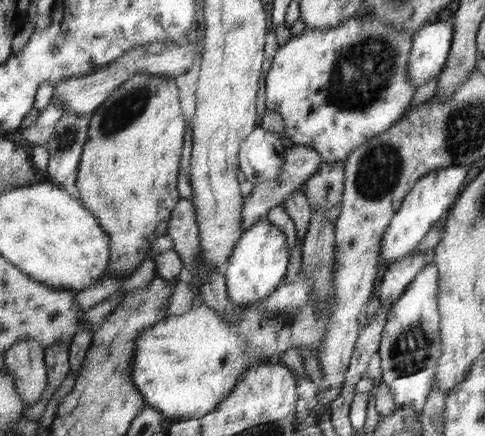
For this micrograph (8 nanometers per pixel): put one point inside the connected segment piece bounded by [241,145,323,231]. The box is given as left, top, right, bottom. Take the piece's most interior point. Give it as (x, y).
(300, 162)

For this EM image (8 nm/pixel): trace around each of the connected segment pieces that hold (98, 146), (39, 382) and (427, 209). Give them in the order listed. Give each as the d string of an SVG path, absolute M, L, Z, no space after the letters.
M138 74L133 75L127 82L123 82L115 92L92 114L89 124L89 140L83 146L83 154L77 174L77 189L79 189L79 197L89 210L93 211L93 216L99 219L101 226L109 233L111 237L112 256L109 260L108 272L106 276L130 276L138 266L140 266L143 258L154 258L156 255L151 253L153 249L153 241L159 239L161 235L168 235L169 221L172 218L172 212L176 209L177 204L182 196L177 190L177 182L179 180L179 168L181 164L181 154L185 148L185 134L187 134L187 122L183 116L183 108L181 108L181 90L177 86L175 78L165 78L165 76Z
M35 340L21 341L6 354L6 367L16 377L22 401L34 405L47 390L45 349Z
M447 166L442 170L437 169L431 172L417 181L413 190L405 197L396 216L393 217L381 242L381 260L385 266L405 257L406 254L413 253L429 232L445 221L445 217L462 193L461 188L467 180L467 174L469 174L467 166Z

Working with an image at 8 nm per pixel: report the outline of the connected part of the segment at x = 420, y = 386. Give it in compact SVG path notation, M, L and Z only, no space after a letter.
M431 261L411 282L403 296L389 307L387 324L380 344L379 355L384 371L382 380L391 389L391 395L399 408L418 413L424 411L428 397L435 389L439 358L443 357L439 284L439 267Z

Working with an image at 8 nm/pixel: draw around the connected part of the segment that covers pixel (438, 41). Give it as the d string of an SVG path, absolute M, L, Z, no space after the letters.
M454 16L451 18L451 21L429 24L413 34L413 50L407 69L417 88L445 69L455 36Z

